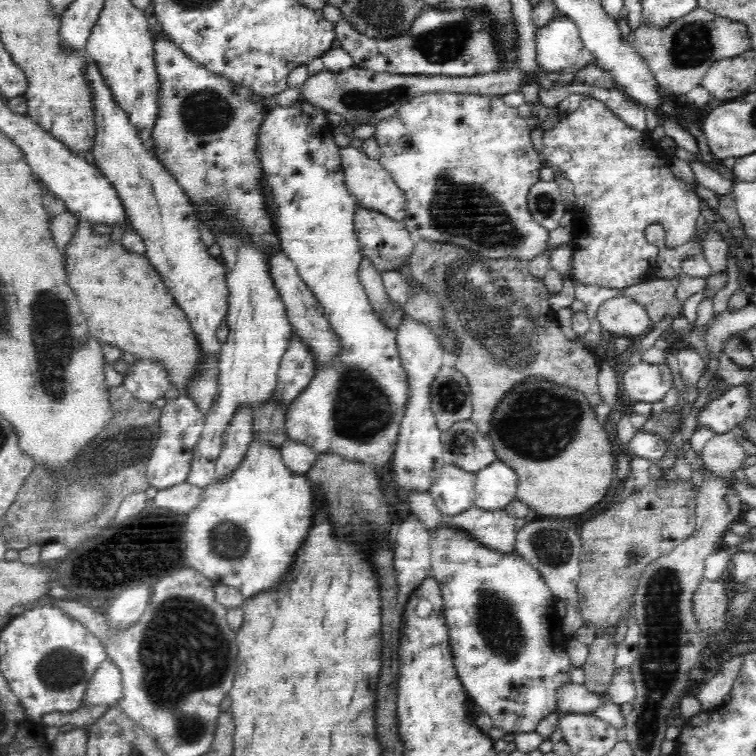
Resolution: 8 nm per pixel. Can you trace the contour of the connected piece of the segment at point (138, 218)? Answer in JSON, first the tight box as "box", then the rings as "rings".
{"box":[81,55,230,414],"rings":[[[90,55],[85,57],[81,77],[87,86],[89,104],[92,104],[94,113],[94,146],[90,150],[94,155],[94,164],[116,189],[131,220],[131,228],[144,242],[145,258],[156,269],[169,294],[188,317],[207,354],[202,376],[194,378],[194,382],[190,382],[190,390],[186,390],[196,401],[196,407],[206,414],[216,392],[219,371],[217,366],[222,345],[217,339],[217,330],[225,322],[230,298],[226,265],[217,262],[208,253],[207,246],[200,239],[198,220],[188,195],[182,190],[178,179],[144,148],[144,142],[138,137],[139,130],[114,99],[108,77],[104,77],[100,65]]]}

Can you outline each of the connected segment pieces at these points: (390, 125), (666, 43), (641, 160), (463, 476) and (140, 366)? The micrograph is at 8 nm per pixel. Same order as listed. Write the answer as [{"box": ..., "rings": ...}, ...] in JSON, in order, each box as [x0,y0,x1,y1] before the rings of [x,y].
[{"box":[374,93,557,263],"rings":[[[428,93],[418,96],[404,104],[397,110],[394,116],[380,121],[374,130],[374,138],[380,146],[380,164],[392,175],[393,181],[403,193],[405,198],[406,216],[402,222],[406,231],[410,233],[412,243],[427,241],[430,243],[441,243],[466,249],[470,253],[486,260],[516,259],[518,261],[530,263],[539,257],[550,259],[557,250],[555,244],[551,242],[551,232],[541,226],[532,217],[528,209],[528,192],[530,188],[540,181],[540,169],[543,168],[543,161],[540,153],[534,151],[534,145],[530,139],[531,128],[527,125],[527,120],[520,116],[516,107],[510,107],[502,101],[502,95],[480,96],[478,94],[452,94],[452,93]]]},{"box":[632,8,750,94],"rings":[[[703,8],[692,10],[688,17],[673,23],[664,30],[652,30],[640,26],[632,34],[633,52],[645,64],[653,80],[657,82],[661,94],[680,94],[690,92],[701,84],[710,65],[721,58],[732,58],[750,50],[747,30],[740,23],[714,16]]]},{"box":[544,96,700,289],"rings":[[[584,96],[574,112],[560,113],[556,128],[544,132],[544,160],[572,182],[575,202],[572,208],[576,236],[572,244],[575,252],[568,272],[574,287],[598,286],[598,288],[626,289],[648,279],[656,270],[659,248],[647,241],[645,231],[651,224],[660,224],[666,231],[665,247],[674,249],[688,244],[696,234],[696,222],[700,215],[700,199],[697,194],[680,182],[667,167],[669,156],[659,150],[646,131],[632,127],[600,99]]]},{"box":[429,464,475,519],"rings":[[[444,464],[438,480],[432,484],[429,492],[434,506],[449,519],[474,505],[475,475],[457,466]]]},{"box":[123,361,170,403],"rings":[[[138,361],[132,364],[132,372],[124,375],[123,387],[138,400],[153,403],[164,397],[170,388],[165,372],[153,363]]]}]

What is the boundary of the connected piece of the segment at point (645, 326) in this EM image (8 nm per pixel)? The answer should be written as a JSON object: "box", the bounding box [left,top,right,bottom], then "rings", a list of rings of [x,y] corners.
{"box":[597,296,651,336],"rings":[[[616,296],[603,302],[598,308],[597,317],[600,326],[611,336],[645,335],[651,330],[648,311],[628,296]]]}

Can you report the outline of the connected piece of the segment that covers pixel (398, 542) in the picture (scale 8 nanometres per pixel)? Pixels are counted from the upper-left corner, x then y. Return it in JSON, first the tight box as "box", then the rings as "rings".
{"box":[393,513,431,605],"rings":[[[412,513],[399,526],[393,541],[393,565],[398,583],[398,602],[406,605],[412,593],[428,578],[431,548],[427,528]]]}

